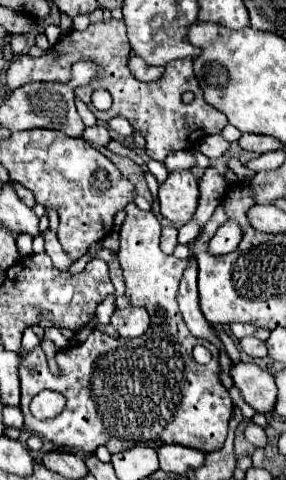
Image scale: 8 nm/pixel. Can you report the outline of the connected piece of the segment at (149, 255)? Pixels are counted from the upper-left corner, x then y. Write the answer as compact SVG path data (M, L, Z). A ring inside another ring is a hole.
M136 203L126 205L126 221L120 229L120 251L118 261L124 271L124 283L126 283L126 299L134 307L144 307L150 315L150 329L136 337L136 339L114 339L106 333L100 333L94 329L88 339L80 345L70 345L56 353L56 363L62 369L62 377L54 377L48 369L48 359L42 347L34 347L30 353L20 357L20 389L22 389L22 401L20 409L24 413L24 429L30 433L36 433L48 441L52 441L60 449L68 451L82 451L82 453L94 453L100 445L104 445L110 453L120 453L126 449L132 449L136 445L146 445L152 449L158 449L166 443L176 443L184 447L194 447L200 451L216 451L224 445L226 433L228 433L228 421L234 411L232 399L228 395L228 389L220 381L220 351L208 343L206 339L194 337L180 311L178 311L178 283L182 279L184 269L188 267L188 259L178 259L174 255L166 255L160 249L160 221L152 211L142 211ZM196 343L202 343L212 353L212 361L208 365L200 365L192 357L192 347ZM28 367L34 369L34 375L28 375ZM44 389L58 391L66 397L64 411L50 419L50 421L38 421L32 417L28 405L32 397Z

